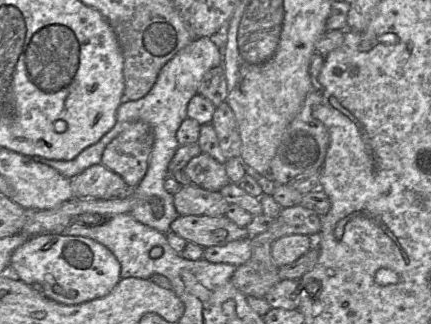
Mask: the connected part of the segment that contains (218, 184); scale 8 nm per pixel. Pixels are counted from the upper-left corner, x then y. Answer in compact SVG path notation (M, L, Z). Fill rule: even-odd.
M203 152L193 157L183 170L194 184L209 191L219 192L231 183L225 165Z

